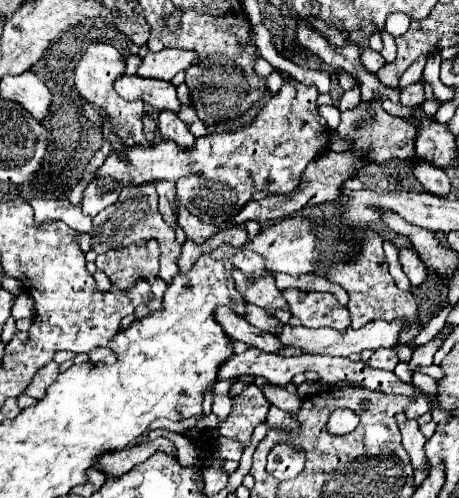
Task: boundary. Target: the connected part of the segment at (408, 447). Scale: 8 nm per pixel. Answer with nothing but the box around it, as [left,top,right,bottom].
[396,414,428,472]

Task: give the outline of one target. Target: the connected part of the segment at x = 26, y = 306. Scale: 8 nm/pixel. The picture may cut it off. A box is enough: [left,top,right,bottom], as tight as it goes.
[12,292,34,320]

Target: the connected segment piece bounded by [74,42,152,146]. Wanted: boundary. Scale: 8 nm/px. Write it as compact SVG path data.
M98 42L98 44L92 44L80 58L80 62L76 64L76 88L78 92L82 94L82 98L88 102L88 104L94 104L98 106L102 112L104 112L104 120L102 120L102 132L104 132L104 138L110 136L110 132L126 146L134 146L134 144L142 144L143 146L151 146L152 143L146 141L144 132L142 132L142 116L144 116L144 102L142 100L124 100L116 94L114 90L114 82L124 76L124 56L112 46L112 44L106 44L106 42Z

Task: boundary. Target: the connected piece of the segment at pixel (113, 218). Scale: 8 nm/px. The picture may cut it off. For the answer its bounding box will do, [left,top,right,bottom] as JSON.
[90,182,180,282]

